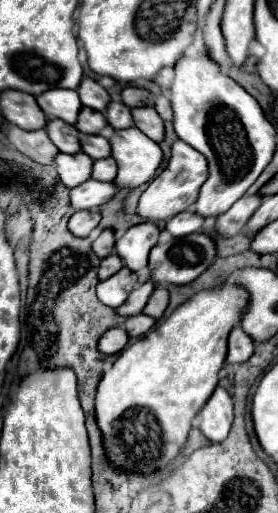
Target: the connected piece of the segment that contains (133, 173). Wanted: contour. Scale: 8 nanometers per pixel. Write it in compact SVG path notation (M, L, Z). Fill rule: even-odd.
M106 126L99 134L112 144L112 158L118 162L116 186L136 188L154 178L162 162L162 150L154 140L148 140L144 132L136 126L124 130Z

